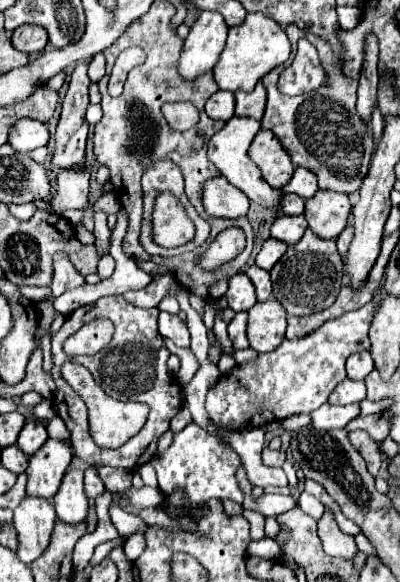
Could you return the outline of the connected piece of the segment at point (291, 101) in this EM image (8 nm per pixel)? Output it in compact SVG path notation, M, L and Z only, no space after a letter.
M288 26L286 36L288 36L292 48L289 59L274 68L272 74L262 78L262 84L268 90L268 104L266 104L266 112L262 116L262 128L274 132L274 136L280 140L280 144L292 158L294 166L308 168L318 176L320 190L352 194L360 188L364 176L368 174L370 158L374 152L372 128L356 112L358 80L350 80L342 74L342 68L340 64L336 64L331 47L327 43L321 42L323 48L318 50L319 58L328 72L328 86L320 88L318 92L292 96L292 98L280 94L276 84L278 84L280 72L292 63L296 55L296 42L303 37L312 37L312 35L302 32L298 26Z

